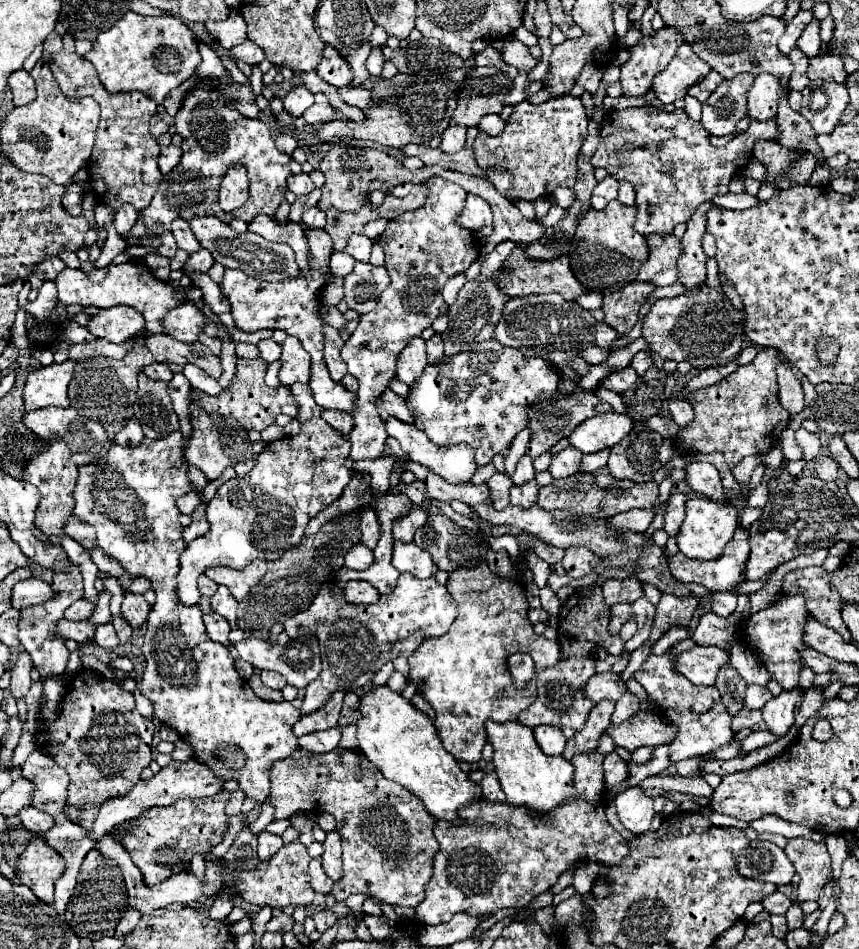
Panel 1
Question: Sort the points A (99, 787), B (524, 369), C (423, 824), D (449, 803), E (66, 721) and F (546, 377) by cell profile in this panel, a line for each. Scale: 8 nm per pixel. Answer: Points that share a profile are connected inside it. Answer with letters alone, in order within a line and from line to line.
A E
B F
C
D

